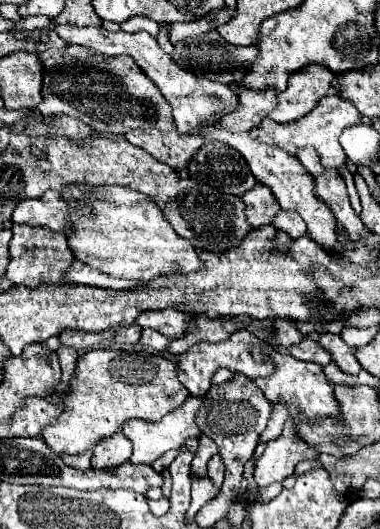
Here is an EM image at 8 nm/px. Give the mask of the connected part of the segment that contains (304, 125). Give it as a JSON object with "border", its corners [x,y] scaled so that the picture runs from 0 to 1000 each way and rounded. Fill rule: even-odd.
{"border":[[[858,181],[858,185],[847,185],[847,193],[837,193],[837,200],[816,216],[805,216],[805,223],[784,223],[784,231],[763,231],[763,234],[732,234],[711,223],[695,223],[679,242],[658,246],[658,253],[663,253],[663,261],[679,261],[679,265],[721,265],[721,272],[732,280],[753,284],[758,291],[774,291],[784,280],[795,280],[805,272],[832,272],[832,287],[842,291],[847,314],[895,321],[895,318],[911,318],[911,291],[905,291],[889,261],[905,242],[947,234],[947,231],[953,231],[953,219],[921,189],[905,189],[889,181]]]}

